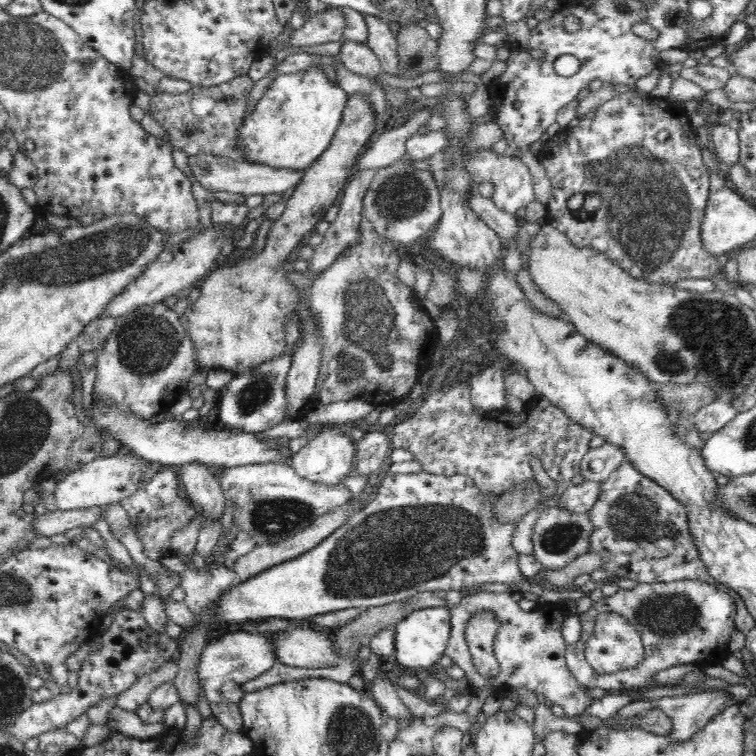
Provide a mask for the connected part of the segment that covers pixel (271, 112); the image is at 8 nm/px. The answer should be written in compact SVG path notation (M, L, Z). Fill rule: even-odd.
M309 67L307 70L300 70L293 74L276 76L266 87L254 111L243 120L237 140L245 144L245 156L242 154L241 157L274 168L295 168L305 172L306 168L330 146L340 126L347 98L347 92L336 82L331 81L320 67Z

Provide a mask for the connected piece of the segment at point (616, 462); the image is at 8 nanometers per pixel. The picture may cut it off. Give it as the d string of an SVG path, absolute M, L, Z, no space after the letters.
M612 444L594 448L584 456L581 463L581 474L587 481L604 484L626 461L624 452Z

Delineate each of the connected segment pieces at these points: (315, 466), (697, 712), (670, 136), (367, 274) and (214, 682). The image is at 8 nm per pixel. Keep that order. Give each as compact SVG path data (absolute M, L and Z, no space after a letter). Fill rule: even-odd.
M324 425L321 432L308 438L305 446L291 456L289 464L301 478L324 485L342 485L342 479L355 462L355 450L352 438L344 434L342 426L335 426Z
M702 692L658 699L656 706L671 719L671 731L666 736L670 743L689 741L716 712L726 706L730 698L717 692Z
M632 91L619 93L604 102L596 110L592 110L587 116L582 116L576 127L565 127L552 138L544 143L544 146L536 155L539 163L546 169L546 175L550 178L552 185L552 194L549 198L547 207L546 222L560 232L563 232L576 246L588 246L605 254L613 263L622 267L624 272L636 279L642 279L648 283L657 285L677 286L679 280L686 279L712 279L723 266L723 258L712 256L703 247L701 239L701 224L705 218L707 202L710 194L710 172L706 169L702 161L702 150L696 146L697 131L692 127L689 113L684 106L680 107L672 101L665 98L651 96L648 99L642 99ZM578 192L585 193L582 209L573 213L568 209L567 203L574 194Z
M362 214L360 226L356 229L358 229L356 242L352 242L352 246L348 246L324 272L318 274L310 287L311 293L307 310L311 308L315 314L319 314L321 318L321 333L323 334L322 360L315 386L316 398L324 405L350 399L364 399L374 406L392 405L394 402L398 402L403 397L406 397L406 394L410 392L410 388L414 386L414 382L419 381L425 368L428 367L428 361L433 358L434 348L438 346L437 342L440 344L439 332L427 311L427 305L418 296L415 296L412 286L408 286L400 281L400 274L397 273L398 256L392 254L388 249L389 242L374 230L370 219Z
M236 631L222 635L218 639L213 639L204 647L200 662L198 663L199 684L206 693L206 698L211 706L211 712L219 718L219 721L224 725L226 730L231 730L234 733L242 732L243 720L238 704L240 704L240 700L245 693L242 691L241 685L244 682L248 682L248 680L252 680L252 678L260 676L263 672L270 670L274 664L279 662L275 653L277 649L275 640L277 639L278 633L279 631L276 633L261 632L258 634L248 631Z

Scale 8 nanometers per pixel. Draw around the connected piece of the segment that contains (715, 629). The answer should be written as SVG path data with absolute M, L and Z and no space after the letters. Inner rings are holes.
M684 578L663 583L634 583L627 589L619 589L616 593L594 601L585 612L578 613L582 630L580 640L565 646L565 661L581 687L598 687L610 693L618 693L625 689L638 690L650 687L650 678L661 670L690 663L701 667L720 664L729 656L728 640L734 630L736 604L732 596L718 586L702 579ZM616 613L628 624L632 624L638 632L652 632L662 640L646 640L652 646L644 646L645 655L642 662L632 668L624 668L618 672L597 674L584 654L586 640L592 636L599 614Z

